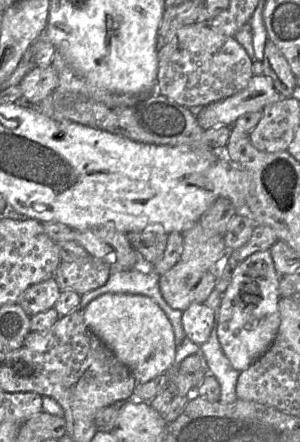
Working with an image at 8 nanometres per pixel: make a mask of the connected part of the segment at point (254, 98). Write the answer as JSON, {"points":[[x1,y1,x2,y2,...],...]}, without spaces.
{"points":[[263,74,253,75,246,88,230,97,204,106,195,116,204,130,214,126,232,126,240,116,262,111,266,106,283,98,274,87,271,78]]}

